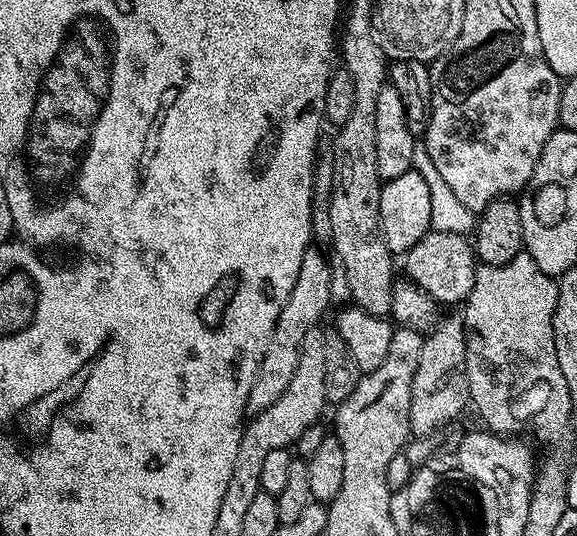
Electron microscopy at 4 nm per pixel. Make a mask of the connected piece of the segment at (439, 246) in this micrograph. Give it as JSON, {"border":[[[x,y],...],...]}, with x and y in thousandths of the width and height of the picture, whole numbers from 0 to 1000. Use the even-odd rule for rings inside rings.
{"border":[[[745,427],[711,468],[700,470],[698,483],[702,506],[709,511],[704,515],[759,567],[804,567],[816,547],[816,532],[823,532],[830,491],[823,481],[821,455],[808,440]]]}

